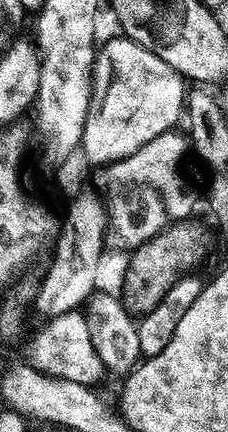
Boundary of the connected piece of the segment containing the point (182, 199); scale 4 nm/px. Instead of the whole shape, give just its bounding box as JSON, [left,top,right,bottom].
[103,132,196,248]

